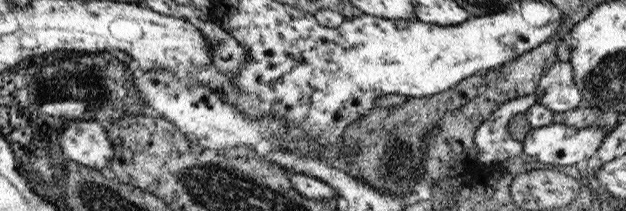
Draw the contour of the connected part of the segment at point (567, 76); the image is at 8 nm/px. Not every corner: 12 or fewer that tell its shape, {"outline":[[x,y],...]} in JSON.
{"outline":[[557,61],[543,73],[534,96],[551,111],[582,106],[572,67]]}

